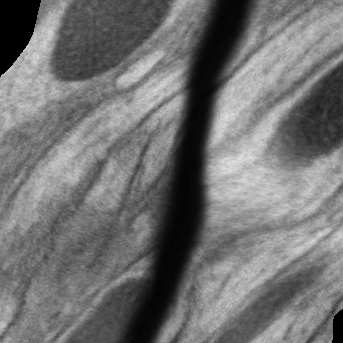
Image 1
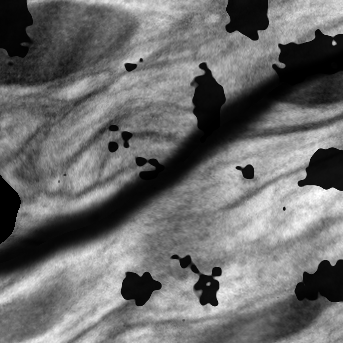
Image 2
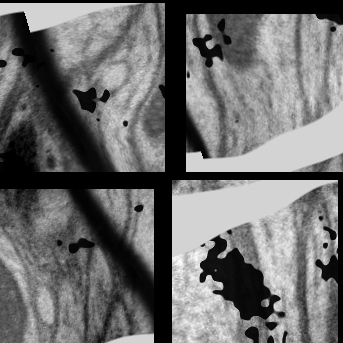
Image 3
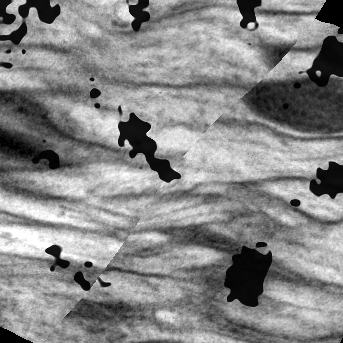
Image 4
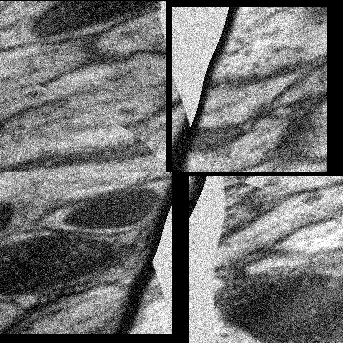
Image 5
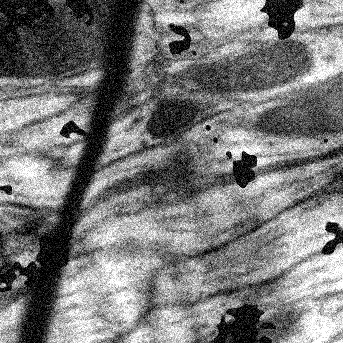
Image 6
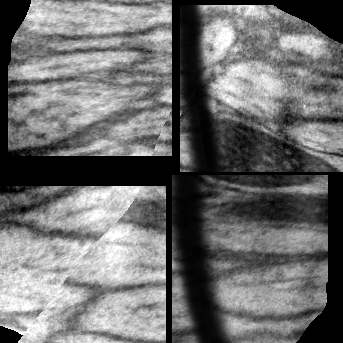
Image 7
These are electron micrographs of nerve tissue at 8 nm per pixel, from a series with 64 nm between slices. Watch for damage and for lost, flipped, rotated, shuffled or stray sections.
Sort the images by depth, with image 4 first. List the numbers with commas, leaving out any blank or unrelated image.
4, 3, 1, 2, 6, 5, 7

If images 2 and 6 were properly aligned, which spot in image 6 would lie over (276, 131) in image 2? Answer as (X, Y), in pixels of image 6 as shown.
(272, 167)

